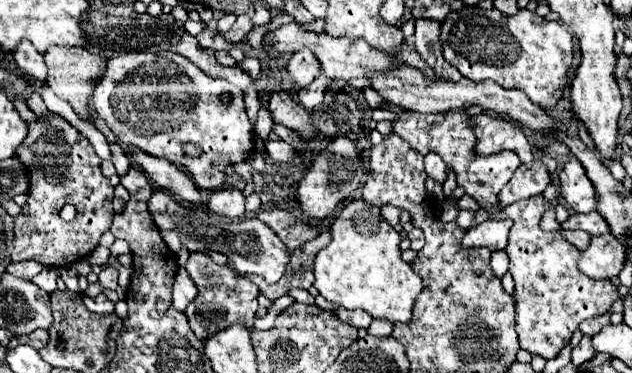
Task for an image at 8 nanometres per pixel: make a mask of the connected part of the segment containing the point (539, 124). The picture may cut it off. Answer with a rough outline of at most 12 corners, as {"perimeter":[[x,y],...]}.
{"perimeter":[[392,67],[372,87],[418,113],[480,105],[530,129],[554,121],[518,89],[494,81],[426,81]]}

